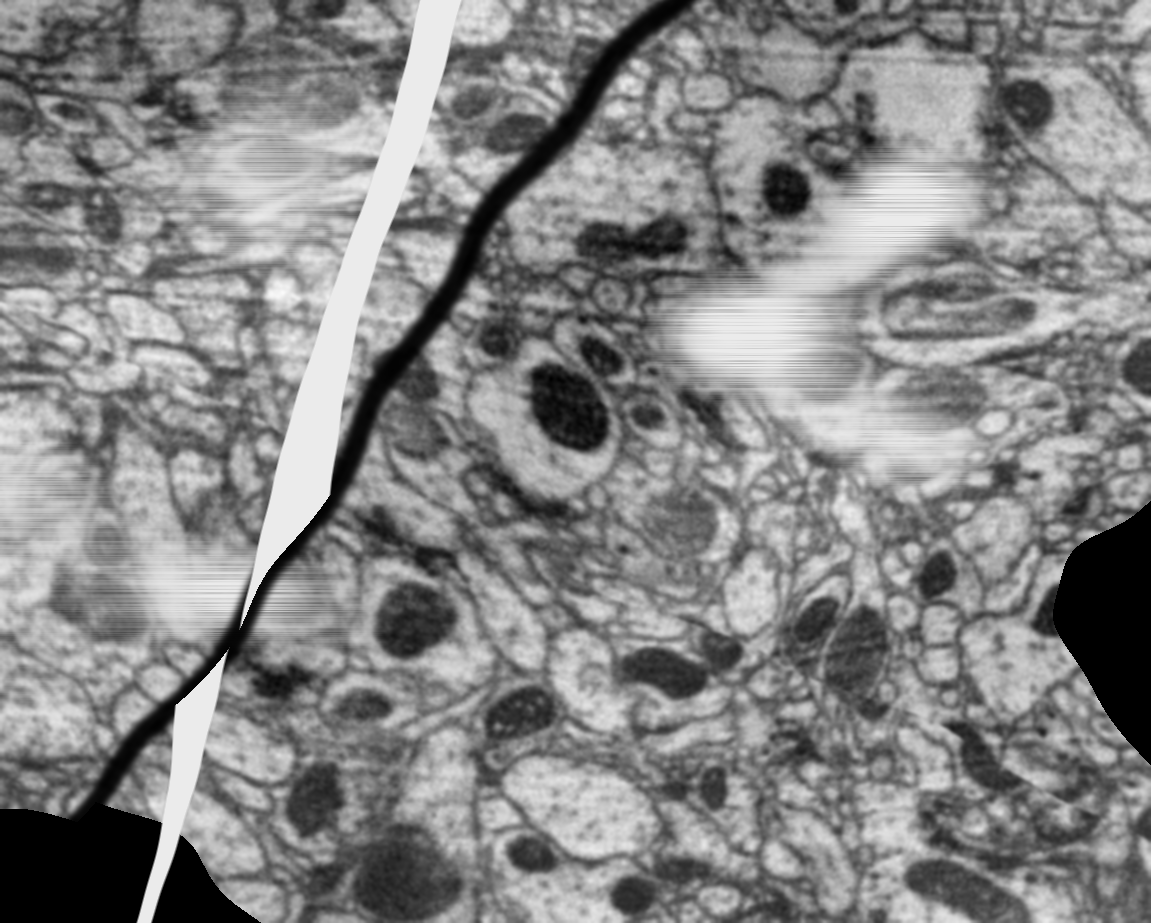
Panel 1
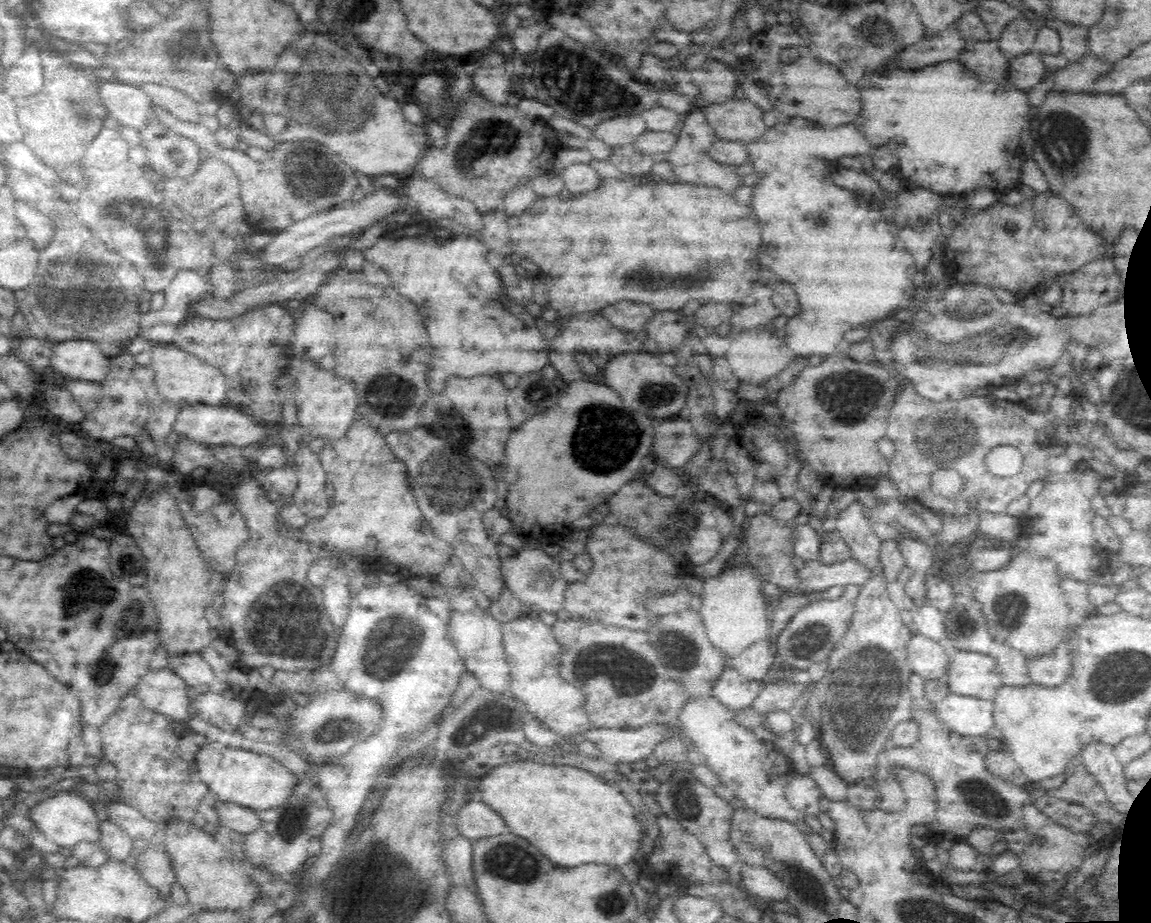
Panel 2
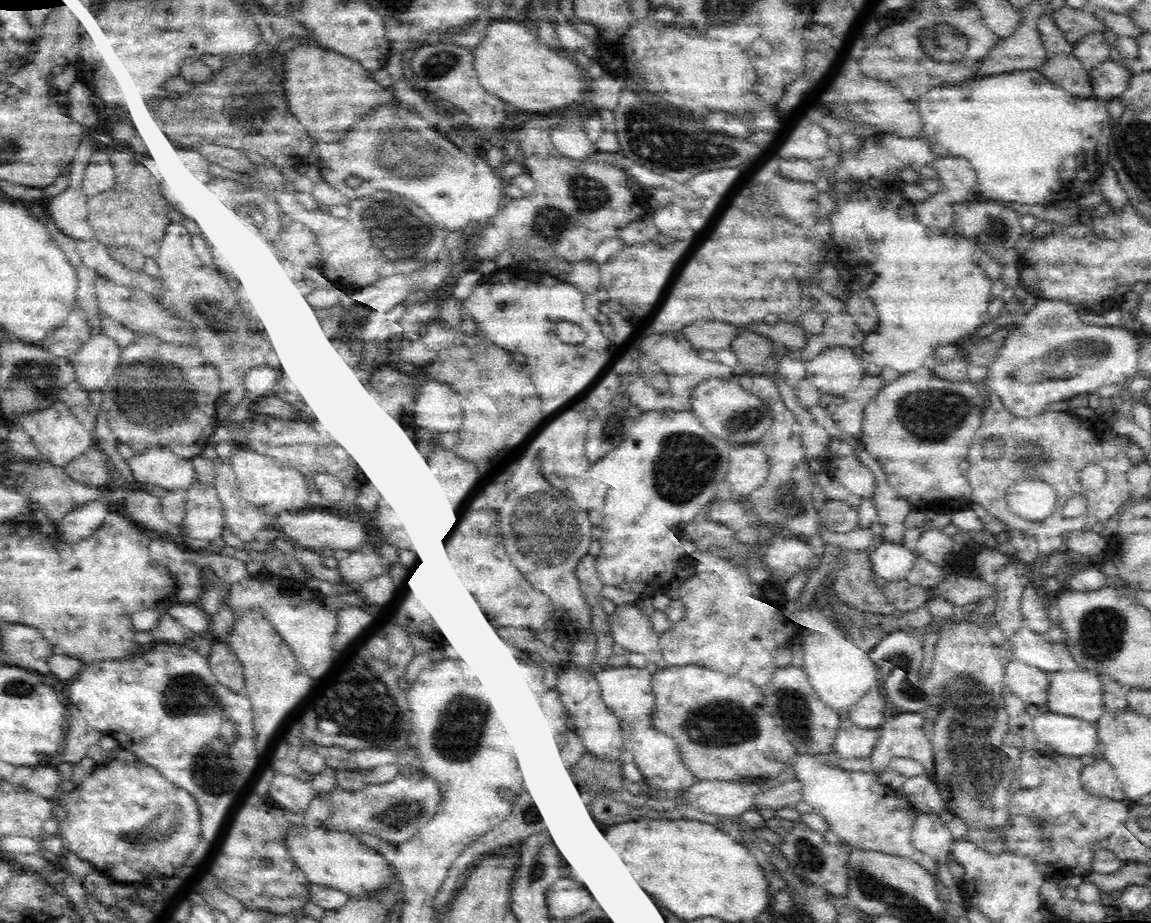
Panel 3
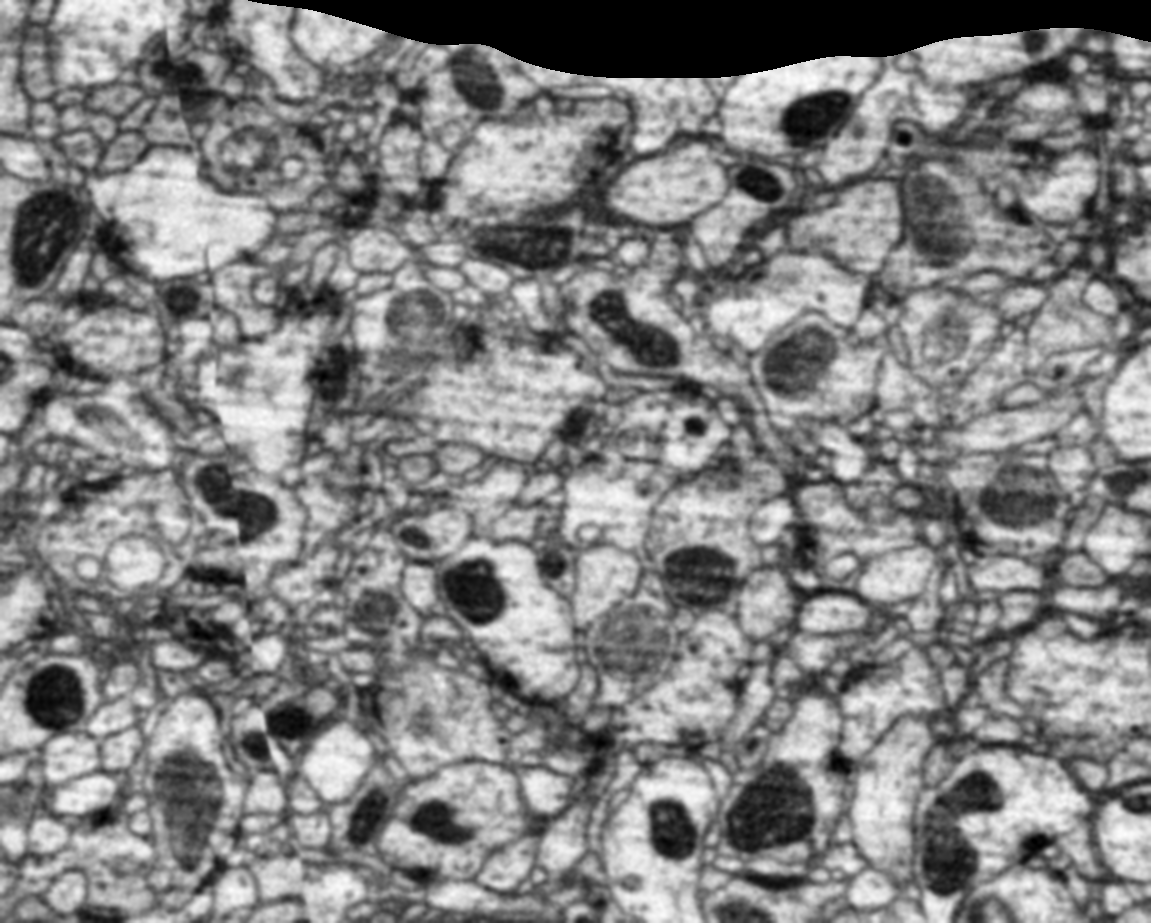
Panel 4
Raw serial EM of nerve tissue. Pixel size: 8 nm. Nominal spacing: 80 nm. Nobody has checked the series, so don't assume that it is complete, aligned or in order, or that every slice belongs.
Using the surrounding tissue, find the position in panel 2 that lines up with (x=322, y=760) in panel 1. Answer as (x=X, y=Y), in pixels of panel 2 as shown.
(x=307, y=779)

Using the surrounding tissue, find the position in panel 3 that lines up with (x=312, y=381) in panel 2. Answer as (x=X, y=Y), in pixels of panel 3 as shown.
(x=437, y=455)

